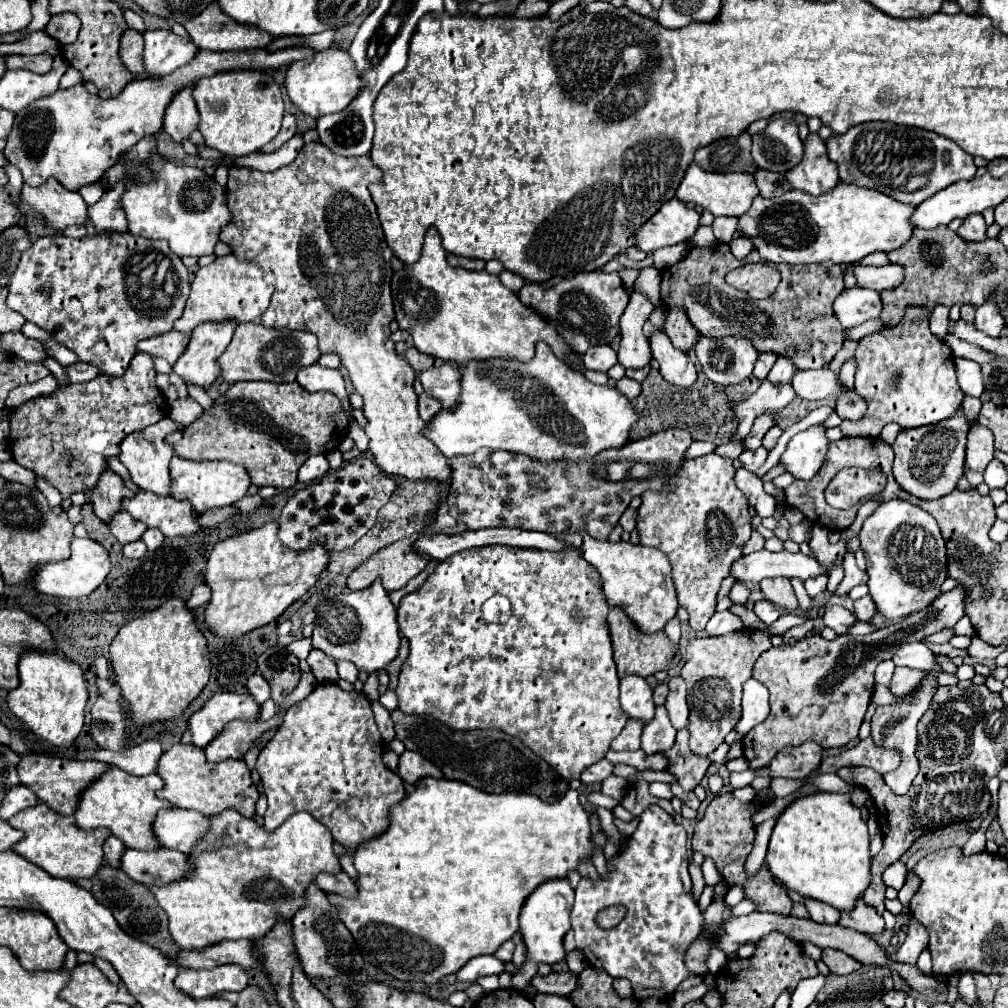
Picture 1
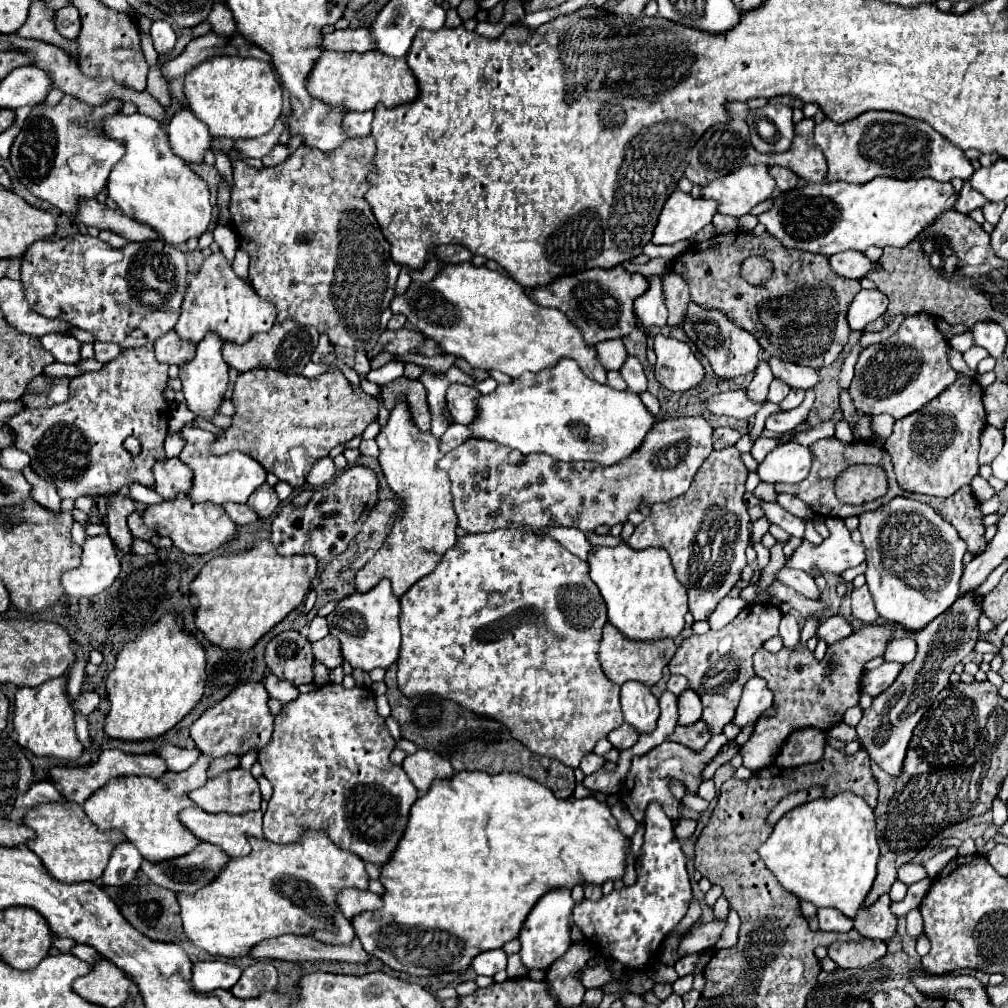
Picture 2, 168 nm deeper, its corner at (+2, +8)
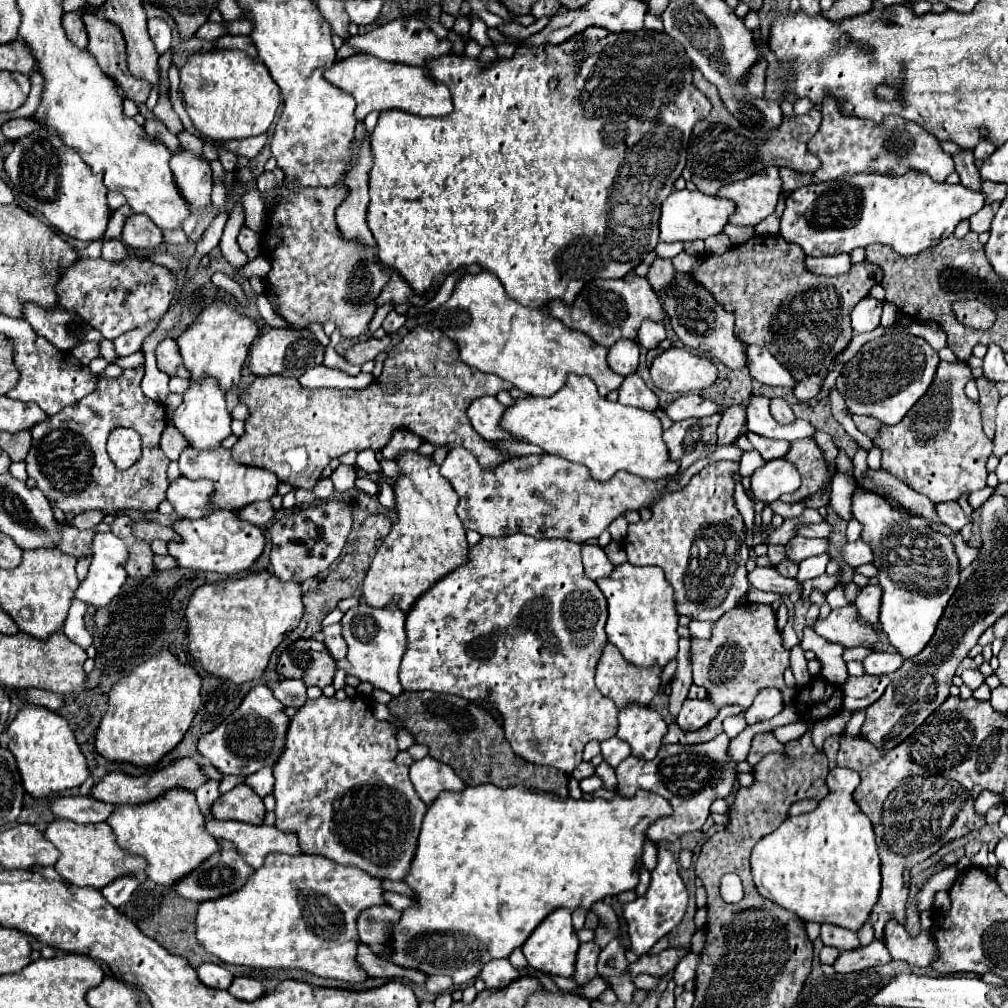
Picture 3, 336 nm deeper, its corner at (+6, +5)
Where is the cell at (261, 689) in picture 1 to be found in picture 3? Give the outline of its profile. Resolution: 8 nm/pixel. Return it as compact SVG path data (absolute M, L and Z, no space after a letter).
M281 679L279 685L273 689L273 695L275 695L275 699L279 699L285 707L295 707L295 709L299 709L299 707L307 701L305 689L307 689L307 687L305 687L299 679Z

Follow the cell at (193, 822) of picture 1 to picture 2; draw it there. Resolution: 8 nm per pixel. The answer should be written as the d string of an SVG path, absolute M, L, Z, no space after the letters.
M185 808L179 818L183 824L195 832L203 842L219 844L233 858L247 856L251 852L249 838L263 838L261 818L263 812L249 812L241 816L233 814L209 814L201 808Z

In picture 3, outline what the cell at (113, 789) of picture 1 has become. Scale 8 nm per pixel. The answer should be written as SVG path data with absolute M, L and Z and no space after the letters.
M167 789L155 801L137 805L115 805L115 811L107 817L117 835L119 847L141 855L147 861L147 877L159 885L173 885L189 871L193 871L201 861L219 851L217 841L203 829L203 813L197 805L195 793L187 789Z

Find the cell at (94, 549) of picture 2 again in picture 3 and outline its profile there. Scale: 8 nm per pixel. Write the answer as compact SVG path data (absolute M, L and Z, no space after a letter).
M97 533L93 537L93 561L89 567L89 575L79 583L75 591L75 599L103 607L107 605L121 589L127 579L125 561L127 547L125 543L109 533Z

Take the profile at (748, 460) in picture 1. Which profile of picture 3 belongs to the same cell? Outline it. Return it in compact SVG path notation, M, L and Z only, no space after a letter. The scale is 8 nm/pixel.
M747 433L747 439L749 439L751 445L761 453L761 457L763 457L765 461L785 457L787 451L789 451L789 443L787 443L787 441L775 441L775 439L767 439L767 437L755 435L755 433Z

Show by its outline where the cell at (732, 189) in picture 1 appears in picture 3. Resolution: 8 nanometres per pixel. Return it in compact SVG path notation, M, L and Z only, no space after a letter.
M767 167L757 175L723 185L717 197L735 201L735 211L729 219L731 225L753 227L775 211L779 193L781 193L779 169Z

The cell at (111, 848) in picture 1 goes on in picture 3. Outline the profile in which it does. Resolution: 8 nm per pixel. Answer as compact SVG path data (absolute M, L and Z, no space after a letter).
M123 875L121 879L115 879L115 881L109 883L107 887L103 887L101 893L105 895L105 899L107 899L113 907L119 909L123 903L129 901L129 897L131 897L131 893L137 889L137 885L139 885L139 881L137 881L135 877Z

